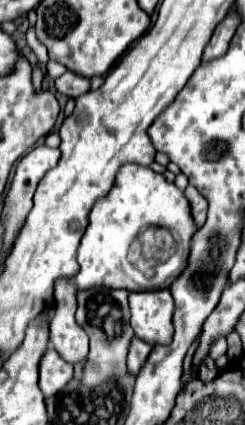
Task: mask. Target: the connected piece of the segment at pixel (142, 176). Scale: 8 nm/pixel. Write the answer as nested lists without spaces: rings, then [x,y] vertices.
[[[127,163],[127,167],[119,171],[115,187],[93,207],[89,215],[89,227],[81,239],[77,253],[79,263],[79,273],[75,275],[77,289],[85,291],[103,285],[111,289],[139,291],[139,277],[135,277],[125,257],[131,239],[135,239],[135,235],[139,235],[143,227],[151,225],[175,231],[185,249],[189,249],[191,237],[197,231],[197,225],[191,217],[189,201],[185,199],[181,189],[169,183],[163,175],[153,173],[149,167],[135,167],[133,163]]]

